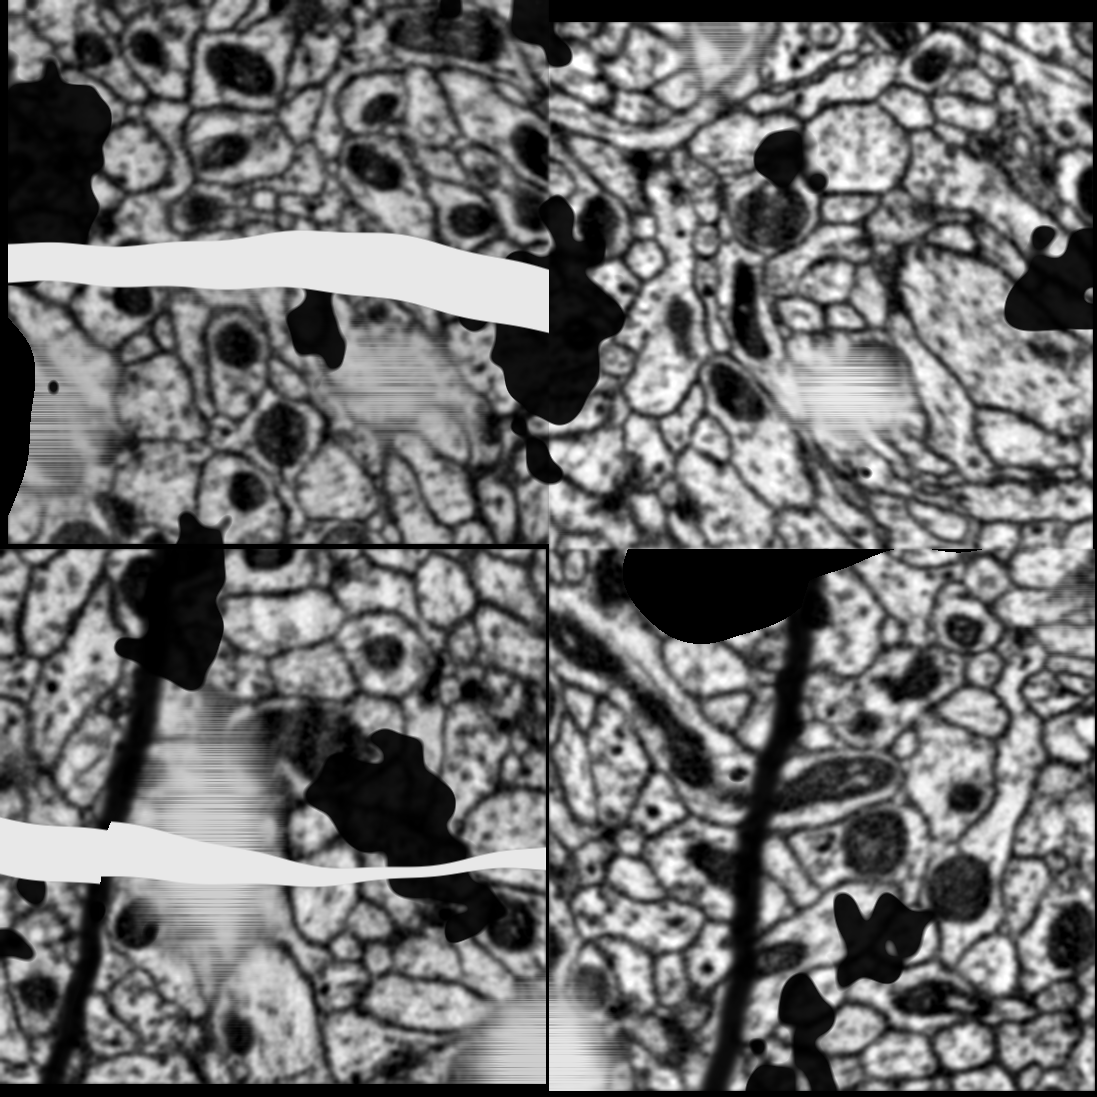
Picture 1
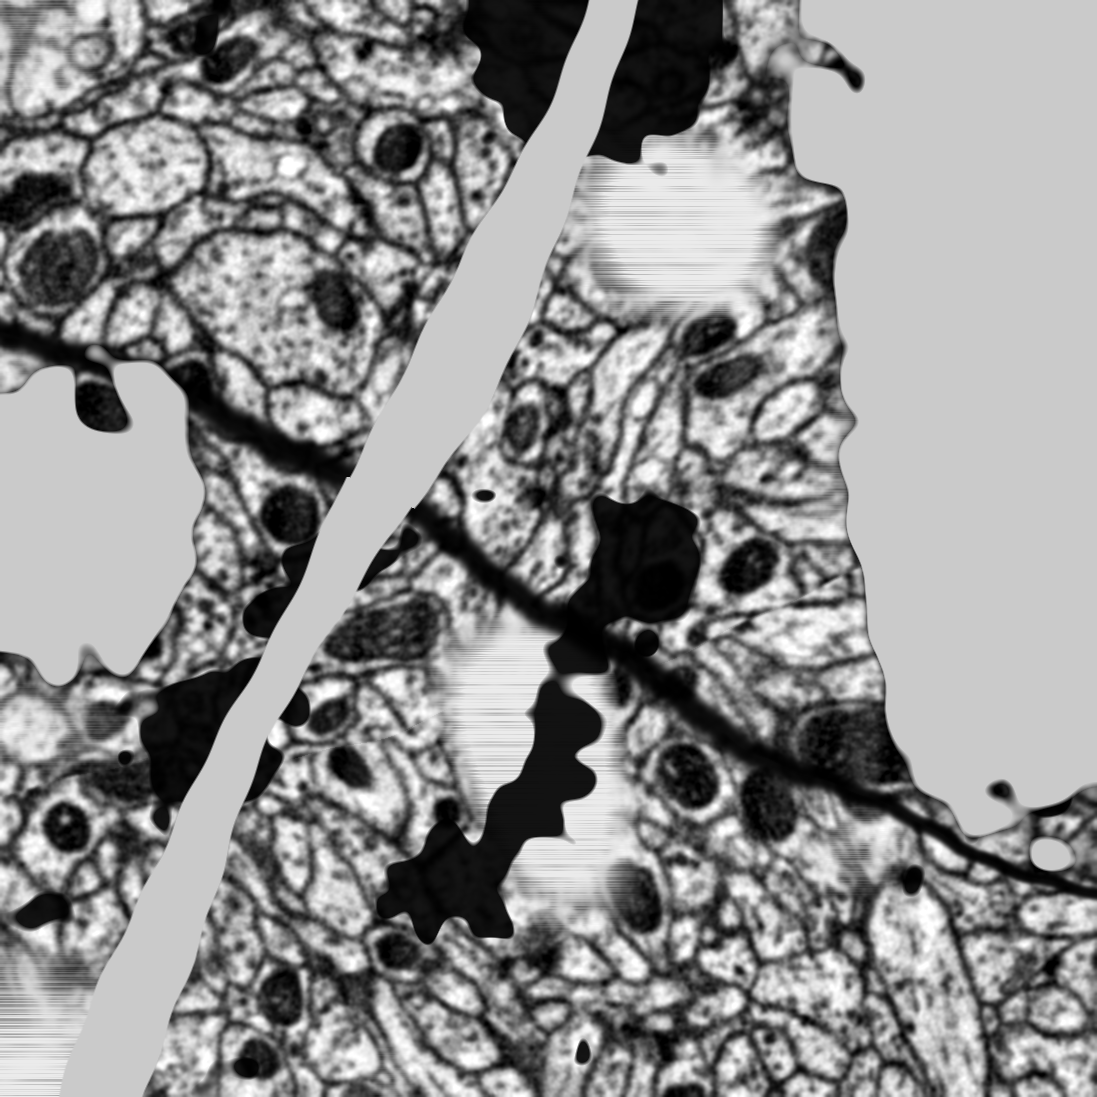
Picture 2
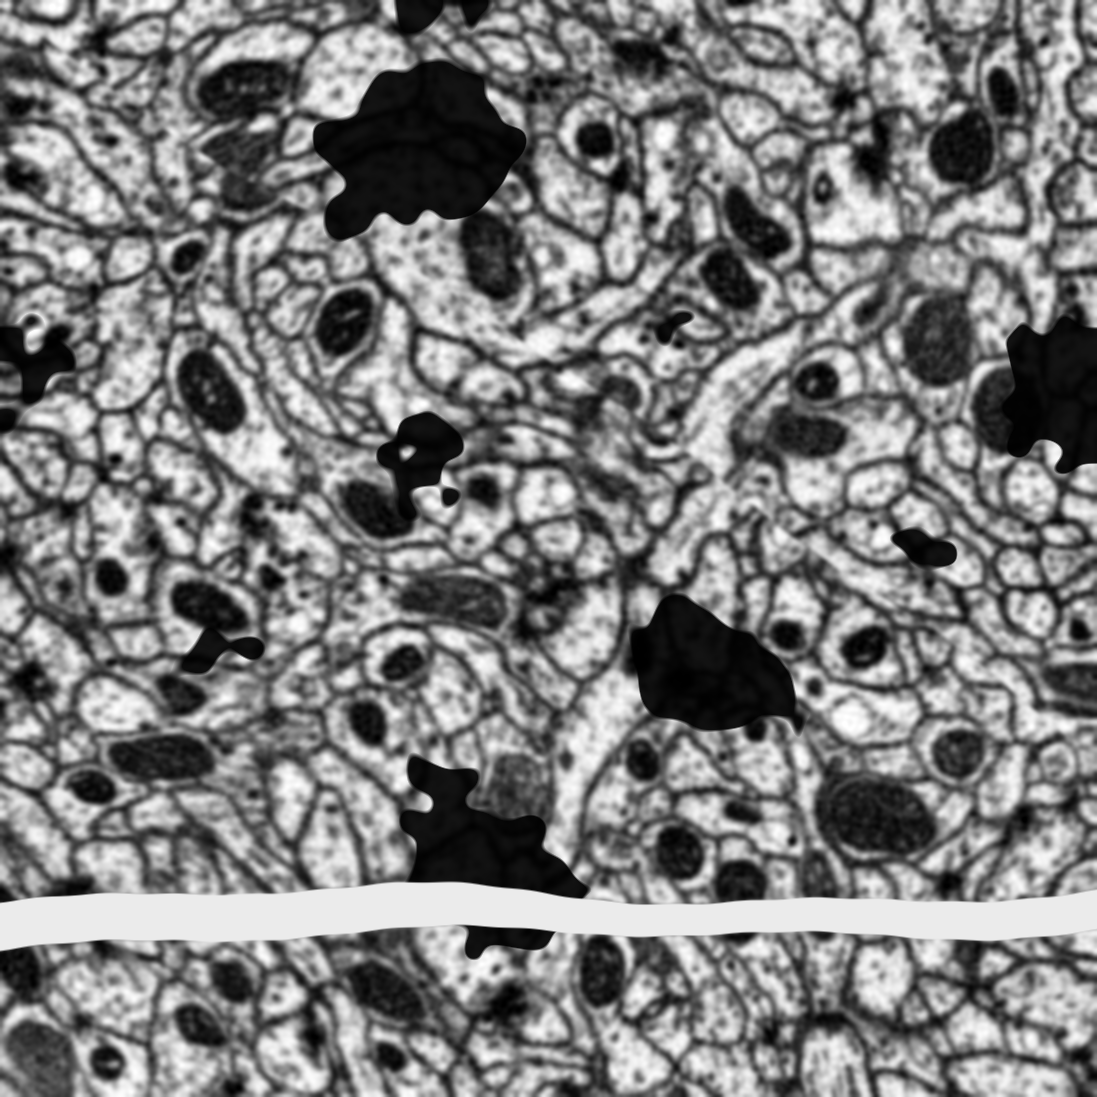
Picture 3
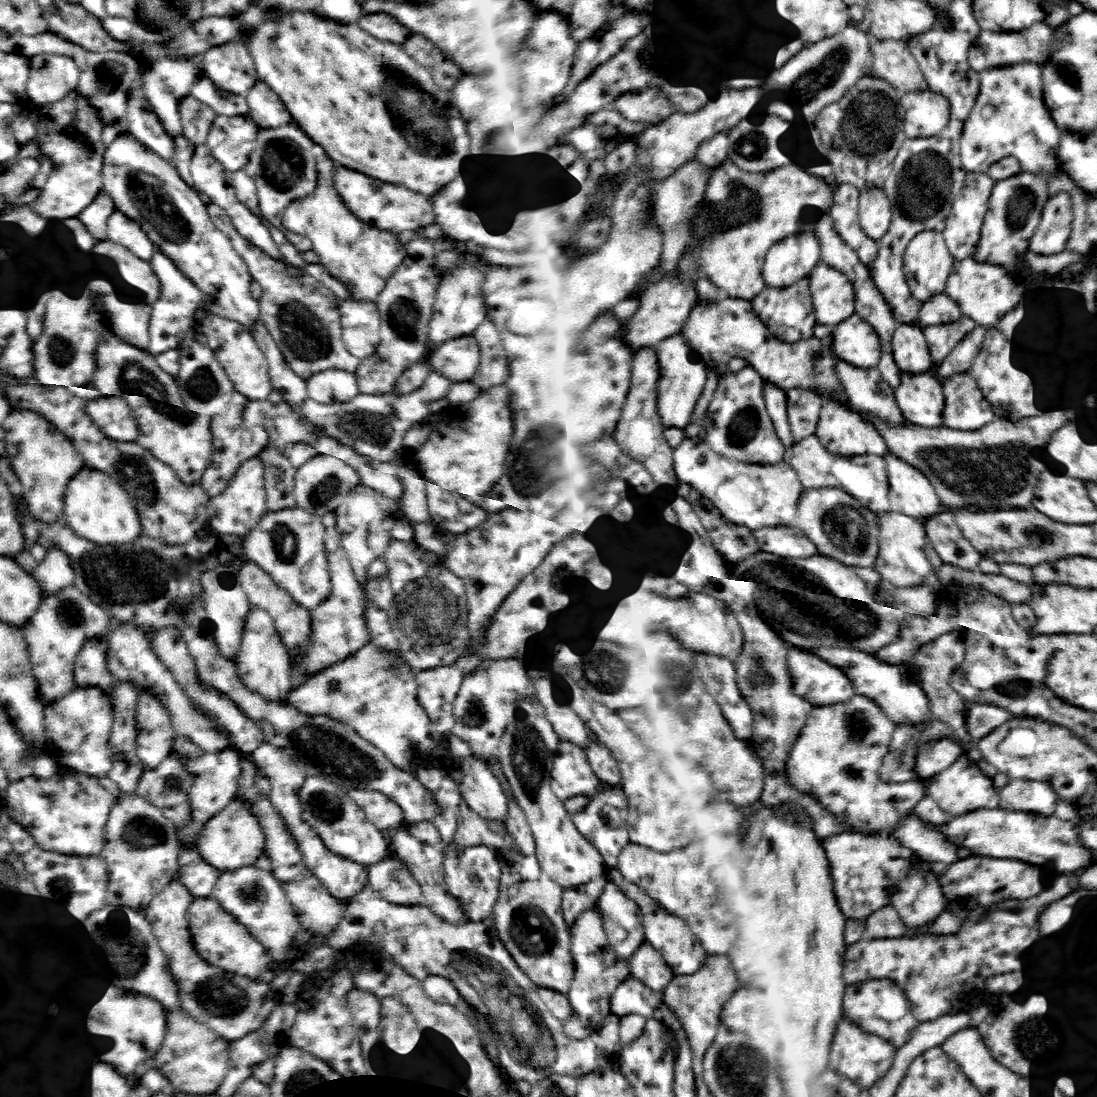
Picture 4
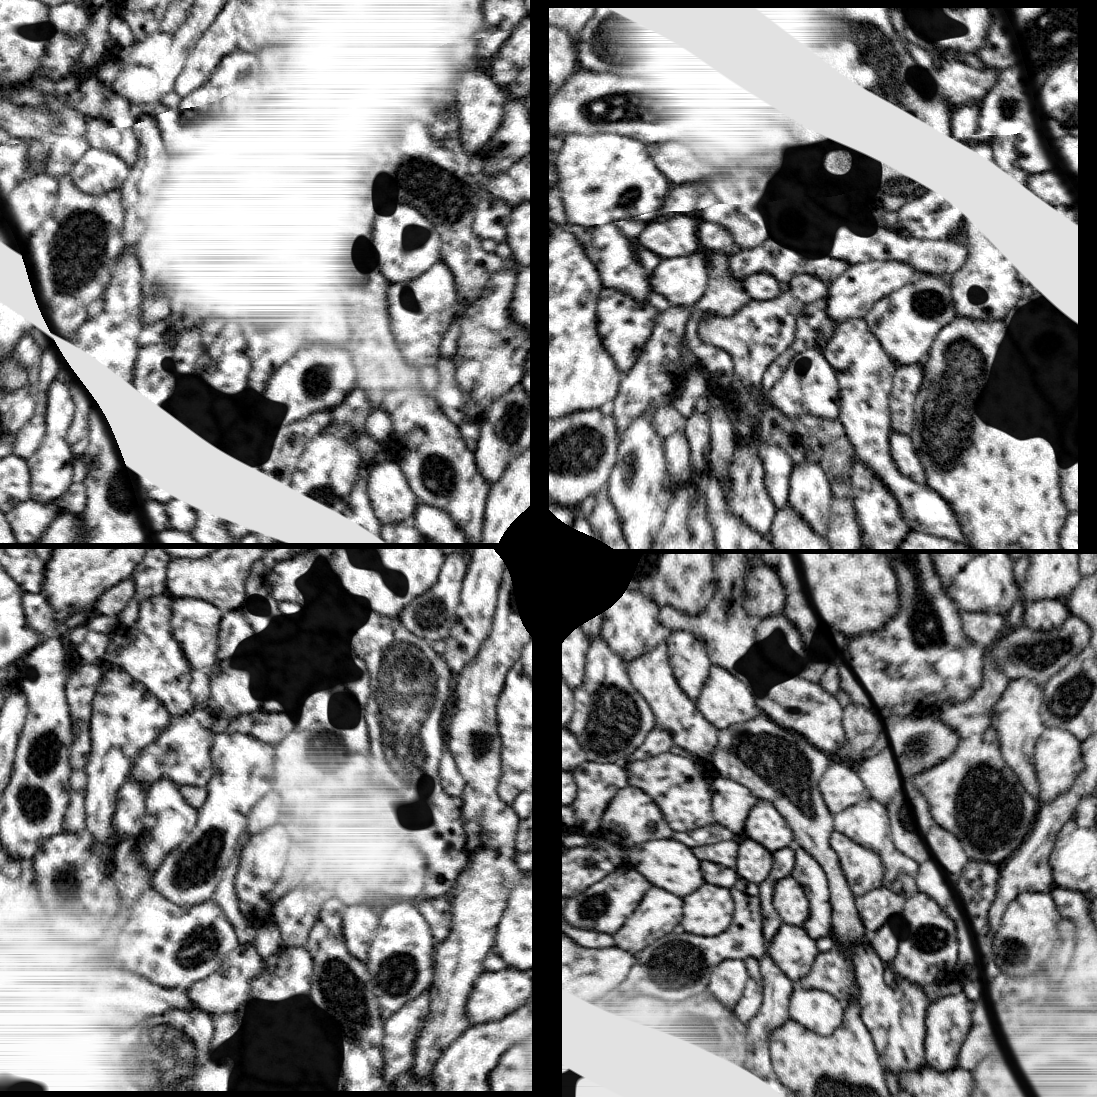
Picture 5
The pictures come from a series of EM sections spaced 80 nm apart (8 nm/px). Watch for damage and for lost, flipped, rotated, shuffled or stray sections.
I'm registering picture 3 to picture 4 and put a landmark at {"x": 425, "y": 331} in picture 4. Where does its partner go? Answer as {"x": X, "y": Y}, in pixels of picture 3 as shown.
{"x": 517, "y": 506}

